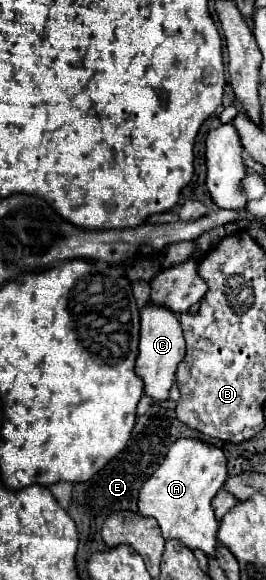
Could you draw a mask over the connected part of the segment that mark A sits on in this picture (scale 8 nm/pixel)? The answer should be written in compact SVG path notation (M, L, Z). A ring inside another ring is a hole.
M178 439L168 449L160 467L140 487L138 511L144 517L154 517L166 539L180 539L190 549L202 549L206 555L214 555L218 521L210 501L226 477L228 469L222 449L200 439Z

